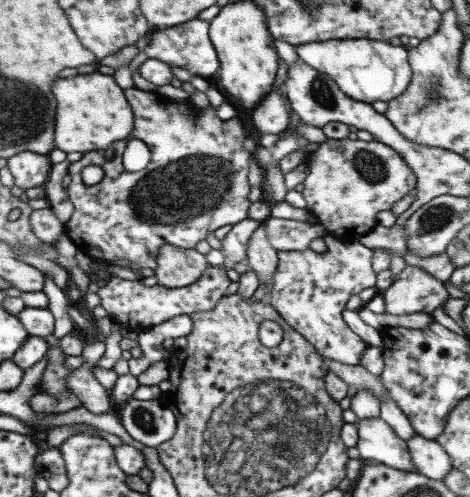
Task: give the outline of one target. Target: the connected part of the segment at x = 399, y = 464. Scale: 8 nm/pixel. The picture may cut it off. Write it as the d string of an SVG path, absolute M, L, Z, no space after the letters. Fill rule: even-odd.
M365 418L356 422L360 457L376 460L396 470L416 471L407 442L382 418Z

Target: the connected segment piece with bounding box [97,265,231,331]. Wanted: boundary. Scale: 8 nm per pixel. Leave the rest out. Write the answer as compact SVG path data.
M223 265L209 266L194 284L182 288L166 288L165 286L145 286L141 280L122 280L109 277L103 287L99 287L98 296L108 316L116 318L122 329L139 331L162 324L178 316L192 315L200 311L212 310L219 300L227 294L230 279Z

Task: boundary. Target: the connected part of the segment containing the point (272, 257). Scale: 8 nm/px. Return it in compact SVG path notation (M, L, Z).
M266 224L261 225L252 233L247 248L248 264L259 278L259 282L272 282L276 265L279 264L277 250L270 244L266 236Z

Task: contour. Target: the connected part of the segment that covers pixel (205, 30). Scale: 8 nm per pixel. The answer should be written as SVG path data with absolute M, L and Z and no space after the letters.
M198 18L167 29L161 28L150 35L150 43L144 50L148 59L164 62L168 66L184 68L192 76L210 78L220 68L219 58L209 38L210 22Z

